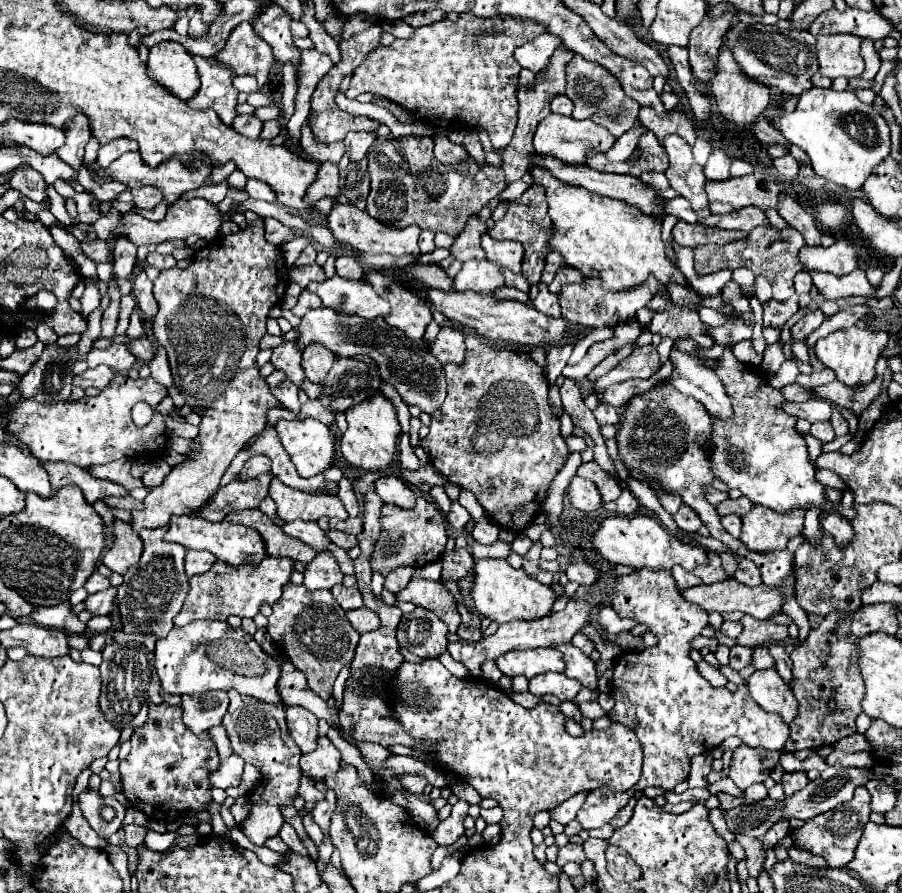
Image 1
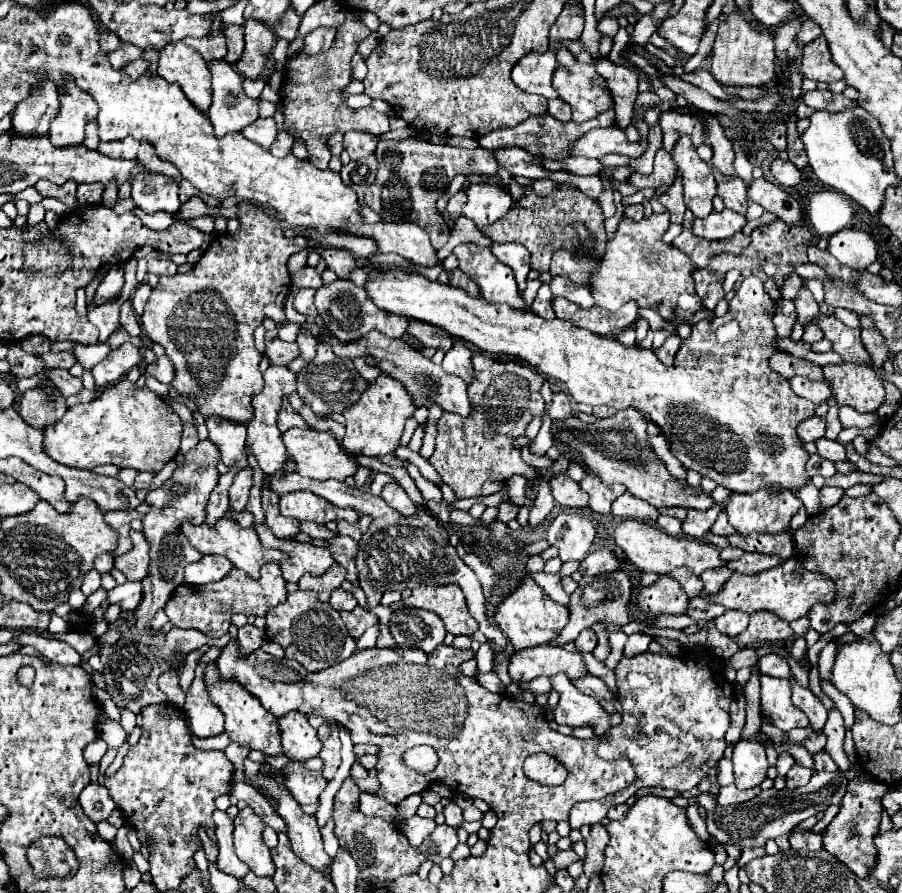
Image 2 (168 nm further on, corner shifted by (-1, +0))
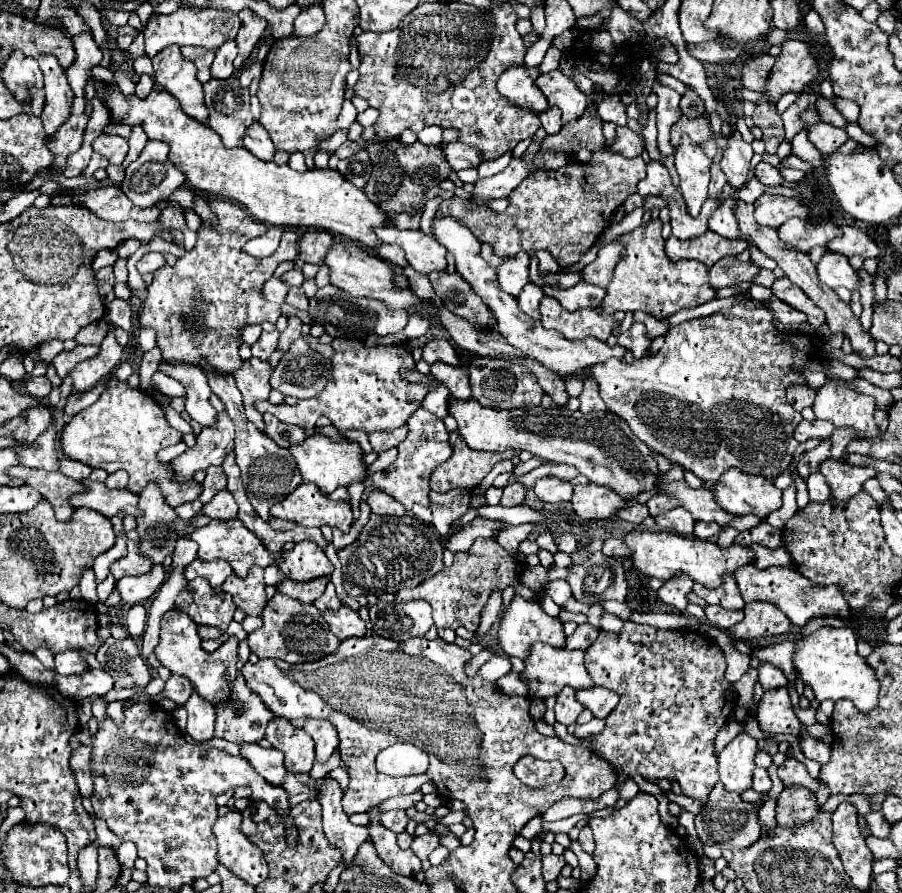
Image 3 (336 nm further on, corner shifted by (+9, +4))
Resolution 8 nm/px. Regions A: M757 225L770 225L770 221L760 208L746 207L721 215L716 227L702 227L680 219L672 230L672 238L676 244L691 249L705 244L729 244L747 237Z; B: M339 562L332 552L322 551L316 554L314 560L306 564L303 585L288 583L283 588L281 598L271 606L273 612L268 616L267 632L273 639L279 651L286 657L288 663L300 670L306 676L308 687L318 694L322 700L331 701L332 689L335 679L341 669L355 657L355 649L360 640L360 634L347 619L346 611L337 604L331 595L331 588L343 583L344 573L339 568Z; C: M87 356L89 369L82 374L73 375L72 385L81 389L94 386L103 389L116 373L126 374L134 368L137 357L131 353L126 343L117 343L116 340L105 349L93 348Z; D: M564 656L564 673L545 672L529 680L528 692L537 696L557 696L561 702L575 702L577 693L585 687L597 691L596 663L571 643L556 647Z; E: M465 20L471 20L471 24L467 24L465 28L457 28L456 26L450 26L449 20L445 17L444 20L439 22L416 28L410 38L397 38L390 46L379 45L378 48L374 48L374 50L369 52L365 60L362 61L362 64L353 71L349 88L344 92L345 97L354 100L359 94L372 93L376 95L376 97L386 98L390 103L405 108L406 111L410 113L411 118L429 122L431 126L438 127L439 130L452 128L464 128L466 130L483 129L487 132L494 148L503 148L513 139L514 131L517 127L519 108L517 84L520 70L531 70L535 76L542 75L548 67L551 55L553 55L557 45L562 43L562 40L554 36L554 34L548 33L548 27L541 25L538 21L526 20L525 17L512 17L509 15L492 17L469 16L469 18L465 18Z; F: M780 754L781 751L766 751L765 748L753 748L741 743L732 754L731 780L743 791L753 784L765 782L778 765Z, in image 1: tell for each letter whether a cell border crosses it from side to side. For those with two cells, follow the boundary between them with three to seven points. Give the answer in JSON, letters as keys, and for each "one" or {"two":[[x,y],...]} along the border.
{"A":{"two":[[715,227],[737,229],[747,233]]},"B":{"two":[[302,585],[311,590],[322,588],[330,591]]},"C":{"two":[[89,369],[103,364],[116,372]]},"D":{"two":[[564,672],[569,678],[575,679],[581,687]]},"E":{"two":[[547,33],[539,34],[526,41],[513,52],[513,58],[521,69]]},"F":"one"}

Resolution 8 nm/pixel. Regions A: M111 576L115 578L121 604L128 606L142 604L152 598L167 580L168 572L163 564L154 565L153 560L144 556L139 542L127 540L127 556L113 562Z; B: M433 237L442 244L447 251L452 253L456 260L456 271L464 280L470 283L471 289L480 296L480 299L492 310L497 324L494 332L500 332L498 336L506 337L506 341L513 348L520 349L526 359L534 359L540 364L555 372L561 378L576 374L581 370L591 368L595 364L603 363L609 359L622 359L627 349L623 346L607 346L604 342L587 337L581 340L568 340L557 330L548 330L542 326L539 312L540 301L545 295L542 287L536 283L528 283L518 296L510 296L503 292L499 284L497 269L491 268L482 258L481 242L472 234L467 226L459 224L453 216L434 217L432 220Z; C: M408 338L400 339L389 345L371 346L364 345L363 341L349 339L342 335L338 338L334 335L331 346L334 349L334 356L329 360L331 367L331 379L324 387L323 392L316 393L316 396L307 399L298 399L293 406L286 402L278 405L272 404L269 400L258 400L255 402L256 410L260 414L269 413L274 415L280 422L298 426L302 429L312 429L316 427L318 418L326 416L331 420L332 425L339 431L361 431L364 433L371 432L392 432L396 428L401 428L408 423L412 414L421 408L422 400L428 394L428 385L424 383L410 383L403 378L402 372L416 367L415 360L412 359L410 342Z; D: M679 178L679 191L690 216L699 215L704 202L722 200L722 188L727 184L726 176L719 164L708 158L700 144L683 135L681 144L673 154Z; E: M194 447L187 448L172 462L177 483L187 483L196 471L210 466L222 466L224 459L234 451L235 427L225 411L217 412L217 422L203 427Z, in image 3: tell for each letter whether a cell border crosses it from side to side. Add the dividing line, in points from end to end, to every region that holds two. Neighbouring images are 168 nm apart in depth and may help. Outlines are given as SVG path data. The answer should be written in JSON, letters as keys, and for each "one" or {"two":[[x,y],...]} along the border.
{"A":{"two":[[155,565],[150,571],[141,575],[125,576],[116,580]]},"B":{"two":[[518,299],[517,304],[525,313],[534,319],[540,320]]},"C":"one","D":{"two":[[713,163],[710,166],[708,198]]},"E":"one"}

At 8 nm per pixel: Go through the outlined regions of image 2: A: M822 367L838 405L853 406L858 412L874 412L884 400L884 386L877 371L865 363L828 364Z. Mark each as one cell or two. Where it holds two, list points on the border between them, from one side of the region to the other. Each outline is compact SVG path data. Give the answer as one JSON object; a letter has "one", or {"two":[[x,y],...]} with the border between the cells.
{"A":"one"}

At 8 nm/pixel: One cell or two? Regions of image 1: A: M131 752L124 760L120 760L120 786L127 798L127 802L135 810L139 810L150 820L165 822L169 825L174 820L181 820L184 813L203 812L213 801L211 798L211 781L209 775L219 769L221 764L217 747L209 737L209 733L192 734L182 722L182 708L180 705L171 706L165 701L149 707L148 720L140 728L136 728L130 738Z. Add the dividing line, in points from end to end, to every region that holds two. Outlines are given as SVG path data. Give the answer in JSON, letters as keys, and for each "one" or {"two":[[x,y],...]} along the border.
{"A":"one"}

